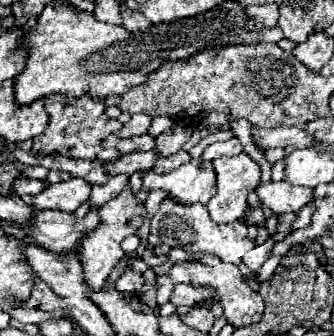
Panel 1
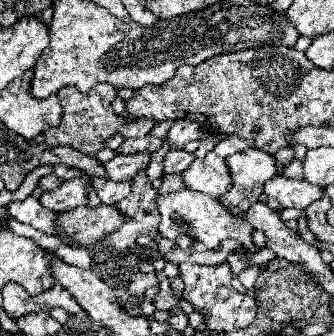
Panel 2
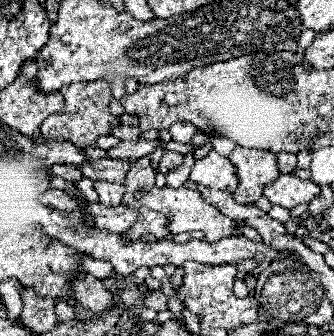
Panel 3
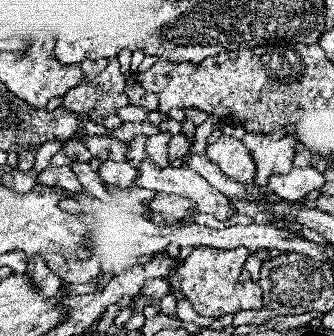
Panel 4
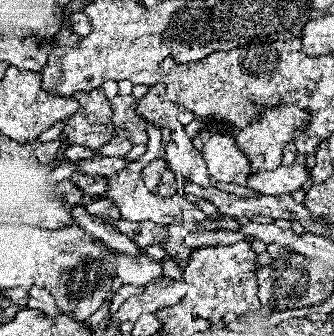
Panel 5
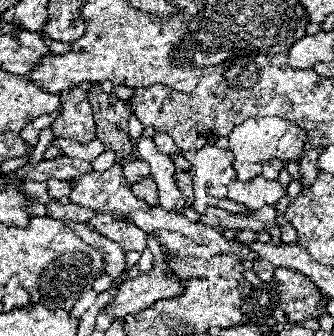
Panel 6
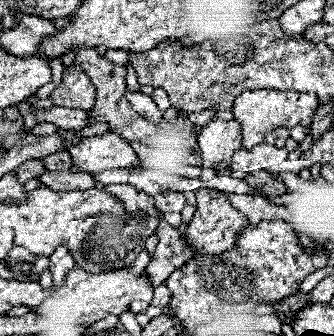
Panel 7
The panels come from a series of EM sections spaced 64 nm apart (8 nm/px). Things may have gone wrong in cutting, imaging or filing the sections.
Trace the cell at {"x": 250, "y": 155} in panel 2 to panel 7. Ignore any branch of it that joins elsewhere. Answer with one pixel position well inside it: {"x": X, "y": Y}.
{"x": 258, "y": 112}

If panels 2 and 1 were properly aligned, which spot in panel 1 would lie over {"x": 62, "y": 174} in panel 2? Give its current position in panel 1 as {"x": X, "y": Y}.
{"x": 52, "y": 176}

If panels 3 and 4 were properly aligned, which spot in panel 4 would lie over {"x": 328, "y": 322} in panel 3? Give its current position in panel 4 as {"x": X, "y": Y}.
{"x": 330, "y": 314}

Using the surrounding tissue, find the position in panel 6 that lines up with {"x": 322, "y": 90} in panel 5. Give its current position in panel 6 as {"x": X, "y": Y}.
{"x": 307, "y": 106}

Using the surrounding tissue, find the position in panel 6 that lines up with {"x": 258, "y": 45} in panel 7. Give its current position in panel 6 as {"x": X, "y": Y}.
{"x": 265, "y": 75}

